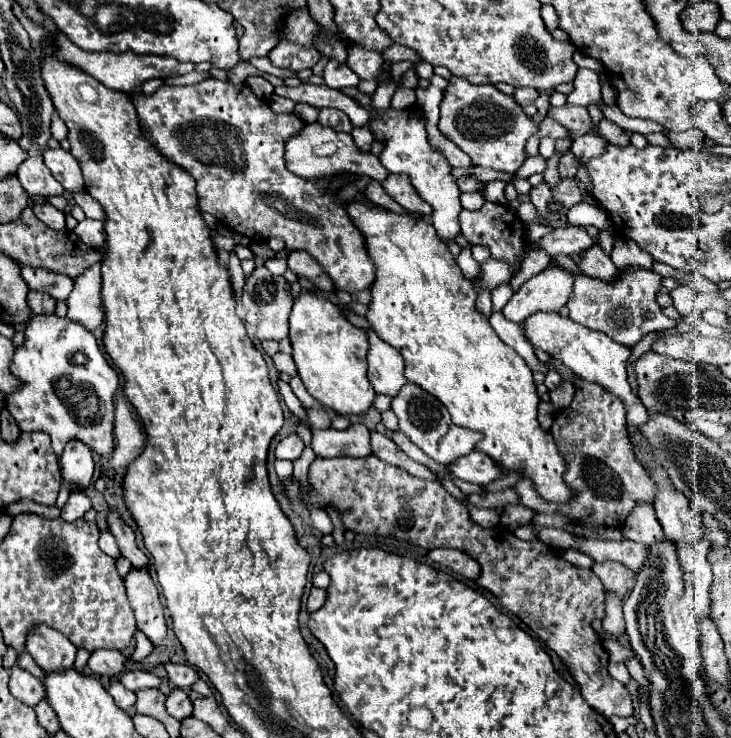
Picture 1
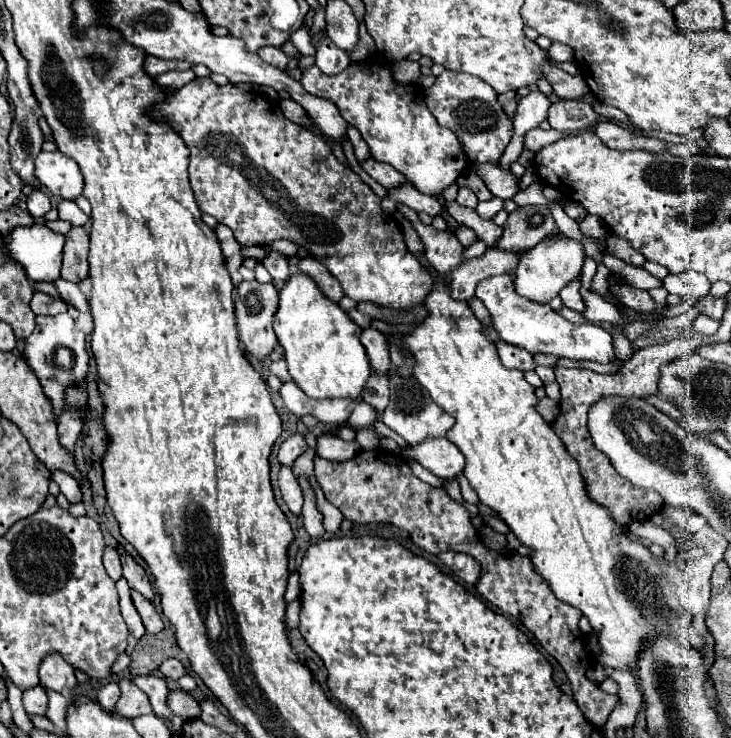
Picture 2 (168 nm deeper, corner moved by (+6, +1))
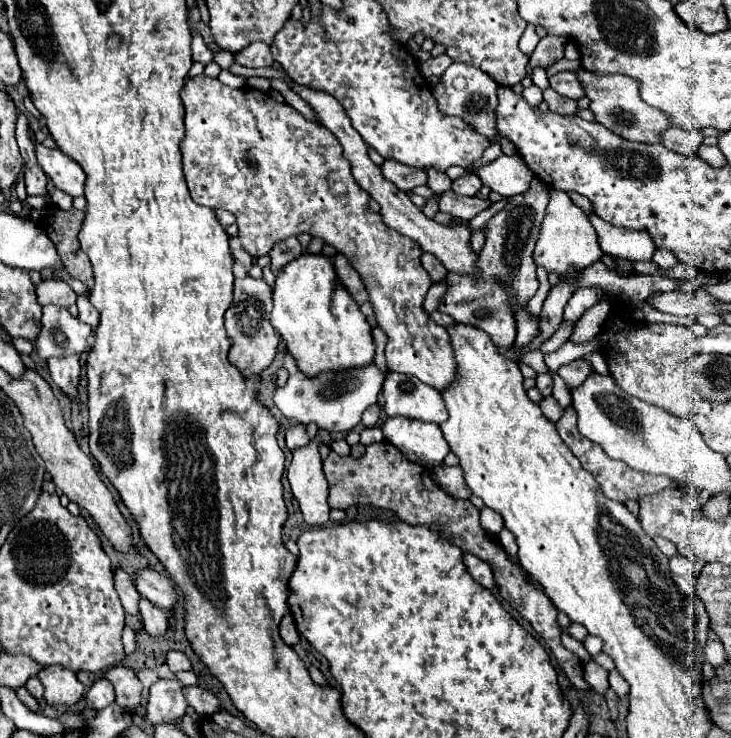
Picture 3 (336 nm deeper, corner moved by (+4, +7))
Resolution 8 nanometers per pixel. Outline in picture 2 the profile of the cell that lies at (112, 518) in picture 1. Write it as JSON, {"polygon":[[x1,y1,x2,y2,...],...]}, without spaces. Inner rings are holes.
{"polygon":[[122,554,120,560,122,560,122,568,124,568,124,578,128,580,130,588,140,592,148,600,154,600,156,592,152,588,152,582,150,582,146,570,132,556,128,556,128,554]]}

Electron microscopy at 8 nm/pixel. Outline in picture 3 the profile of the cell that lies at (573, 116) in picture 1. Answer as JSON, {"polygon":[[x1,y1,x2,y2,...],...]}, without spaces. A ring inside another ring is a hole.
{"polygon":[[668,128,660,136,662,146,668,150,674,150,684,156,698,156,698,148,702,144,702,134,694,130,682,130,682,128]]}

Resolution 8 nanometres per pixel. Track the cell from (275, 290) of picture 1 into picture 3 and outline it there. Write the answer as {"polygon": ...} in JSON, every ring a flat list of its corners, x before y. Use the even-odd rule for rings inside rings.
{"polygon":[[250,276,234,280,234,300,226,310,226,332,232,340,230,358,236,368,250,368,254,374,262,372,270,366,276,356,276,348,280,342,278,332,272,328,268,316,272,310,272,288,264,280,254,280]]}

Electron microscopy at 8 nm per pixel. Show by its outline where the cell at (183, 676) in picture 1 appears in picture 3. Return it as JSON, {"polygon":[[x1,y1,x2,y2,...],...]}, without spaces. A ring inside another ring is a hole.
{"polygon":[[168,652,168,656,166,656,166,664,168,664,168,668,176,674,176,672,180,672,180,670,190,670,192,666,190,666,190,660,182,654,182,652]]}

